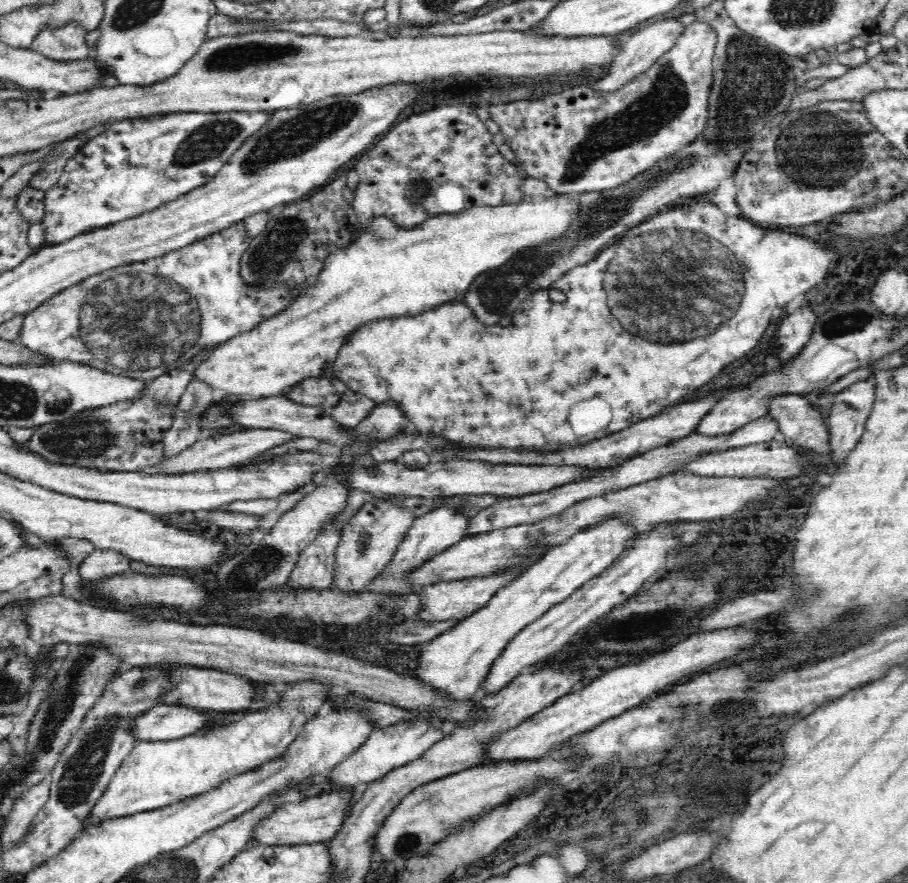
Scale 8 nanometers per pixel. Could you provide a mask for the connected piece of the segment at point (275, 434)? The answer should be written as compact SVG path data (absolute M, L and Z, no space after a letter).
M248 429L247 431L237 432L231 436L220 436L220 438L208 438L199 440L192 448L184 450L180 456L166 460L161 464L160 473L165 474L184 474L184 472L196 472L196 470L218 470L218 468L230 468L230 466L238 467L238 464L244 464L257 455L265 453L266 450L281 446L286 442L292 441L292 434L288 432L278 432L278 430L270 430L264 432L262 429Z

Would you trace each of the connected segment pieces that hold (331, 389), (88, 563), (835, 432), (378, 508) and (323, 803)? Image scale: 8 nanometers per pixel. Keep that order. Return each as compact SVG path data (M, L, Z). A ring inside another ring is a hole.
M325 375L308 378L302 384L296 384L288 394L288 398L306 406L320 406L322 409L329 410L340 402L342 392Z
M94 548L80 562L78 572L84 580L98 580L114 572L123 572L130 568L131 559L116 550Z
M872 376L870 380L860 380L860 382L844 388L844 390L833 396L833 401L834 405L828 414L830 443L832 443L835 462L842 466L844 460L848 458L850 452L855 450L856 444L858 444L860 438L863 436L866 418L868 418L868 414L872 410L872 404L874 404L874 382L872 382Z
M382 496L372 502L364 502L360 509L352 514L348 526L341 534L335 552L334 586L346 592L358 592L371 586L374 578L390 564L414 520L416 515L412 511L408 511L405 506L396 506Z
M344 791L306 798L302 802L280 802L276 806L276 810L270 810L270 814L262 816L260 822L254 824L250 841L268 846L328 843L332 836L338 832L338 828L342 826L346 812L355 801L352 800L350 791Z

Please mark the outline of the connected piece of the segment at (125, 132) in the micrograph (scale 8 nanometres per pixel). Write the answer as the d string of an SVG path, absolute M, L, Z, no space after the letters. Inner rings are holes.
M267 112L173 113L161 119L140 121L124 119L107 124L106 131L91 138L64 167L61 178L44 196L42 246L61 243L73 236L92 232L111 224L137 217L188 194L212 181L242 142L270 120Z

